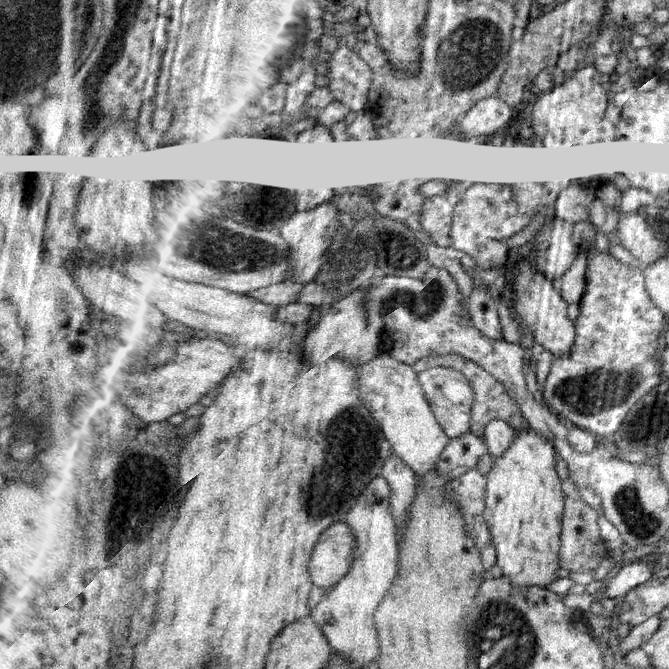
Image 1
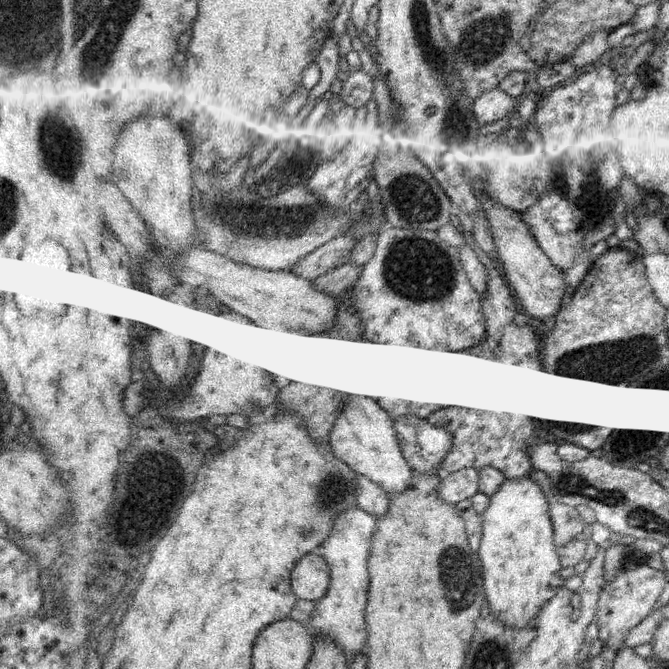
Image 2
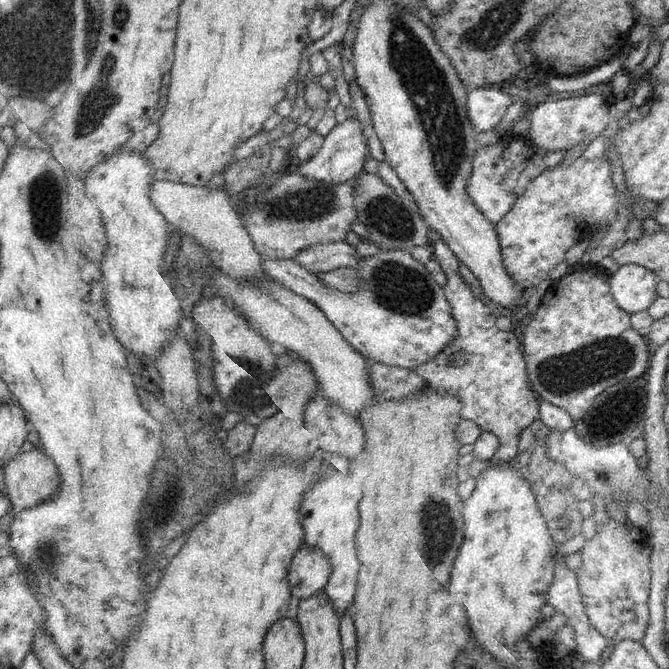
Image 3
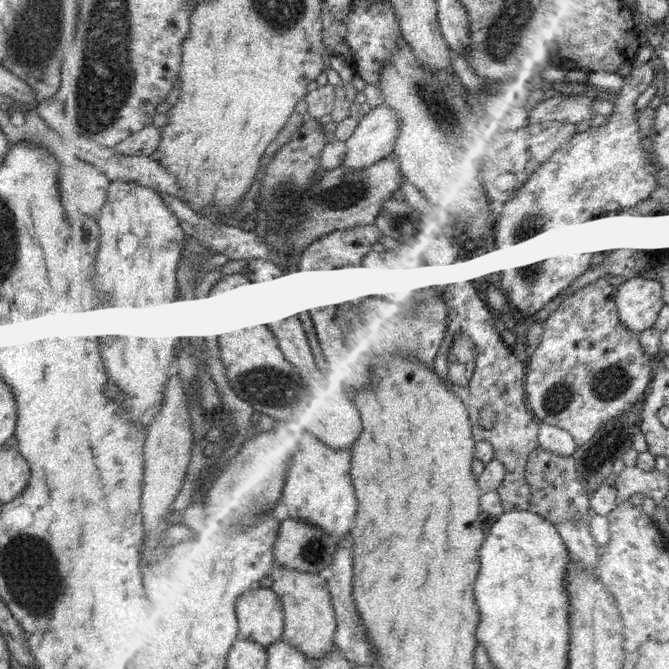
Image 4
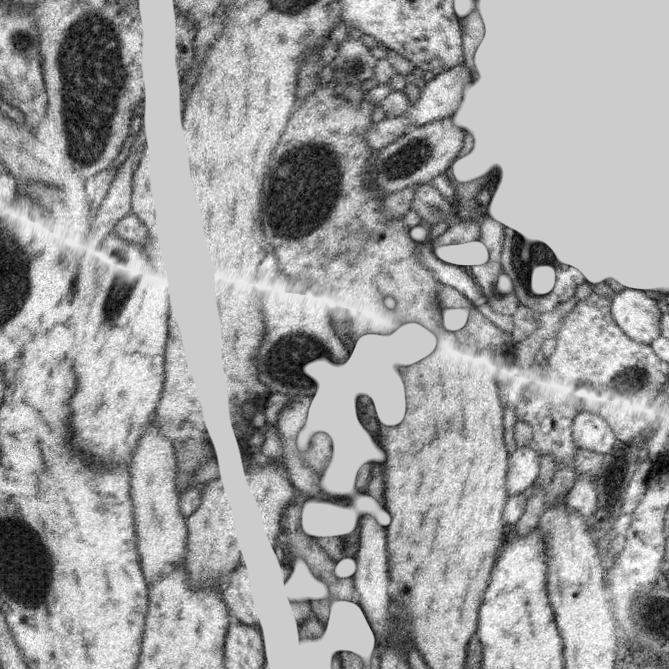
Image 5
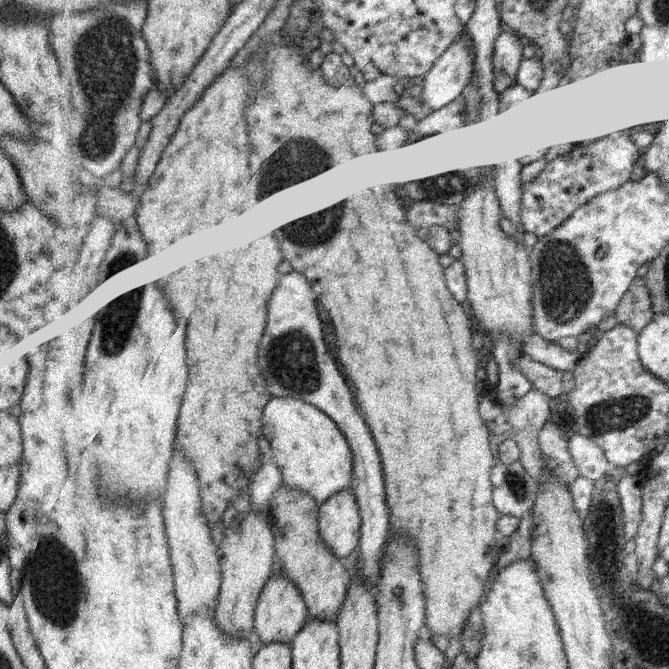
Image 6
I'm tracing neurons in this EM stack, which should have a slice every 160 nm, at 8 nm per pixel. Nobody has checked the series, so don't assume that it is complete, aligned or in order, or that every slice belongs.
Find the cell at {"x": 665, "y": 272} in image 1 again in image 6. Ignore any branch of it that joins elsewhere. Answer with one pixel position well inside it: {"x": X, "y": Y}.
{"x": 662, "y": 348}

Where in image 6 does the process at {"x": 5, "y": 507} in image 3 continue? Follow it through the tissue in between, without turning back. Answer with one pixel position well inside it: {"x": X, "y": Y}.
{"x": 0, "y": 488}

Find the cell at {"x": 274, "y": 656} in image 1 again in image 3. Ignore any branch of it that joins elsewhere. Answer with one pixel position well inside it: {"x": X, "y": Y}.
{"x": 285, "y": 650}

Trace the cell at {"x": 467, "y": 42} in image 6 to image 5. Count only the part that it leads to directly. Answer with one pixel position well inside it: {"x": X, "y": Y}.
{"x": 452, "y": 94}

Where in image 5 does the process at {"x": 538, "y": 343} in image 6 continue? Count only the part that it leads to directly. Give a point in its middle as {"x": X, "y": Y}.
{"x": 456, "y": 278}

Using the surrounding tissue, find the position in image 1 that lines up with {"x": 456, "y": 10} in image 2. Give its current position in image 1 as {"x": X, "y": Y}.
{"x": 457, "y": 10}

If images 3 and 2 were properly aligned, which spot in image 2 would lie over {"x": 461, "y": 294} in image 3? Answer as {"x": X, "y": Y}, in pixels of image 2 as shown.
{"x": 482, "y": 273}

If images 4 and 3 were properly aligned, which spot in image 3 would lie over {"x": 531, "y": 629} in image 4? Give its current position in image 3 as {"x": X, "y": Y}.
{"x": 495, "y": 620}

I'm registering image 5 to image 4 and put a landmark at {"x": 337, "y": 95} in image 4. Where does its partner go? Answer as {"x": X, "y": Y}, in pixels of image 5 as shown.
{"x": 366, "y": 69}

